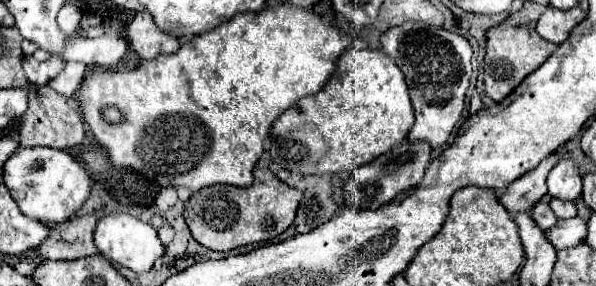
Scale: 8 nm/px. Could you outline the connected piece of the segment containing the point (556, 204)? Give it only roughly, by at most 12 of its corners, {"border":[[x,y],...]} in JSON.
{"border":[[552,199],[550,207],[558,219],[576,217],[576,203]]}

